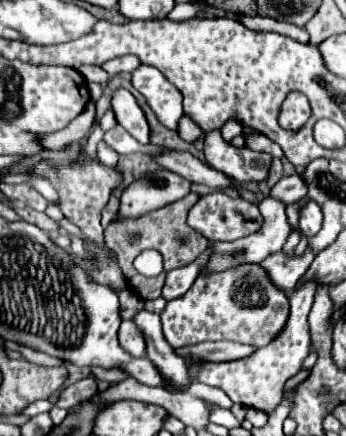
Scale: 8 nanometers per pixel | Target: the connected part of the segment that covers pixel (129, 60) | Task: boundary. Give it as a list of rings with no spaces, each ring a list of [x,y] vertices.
[[[122,55],[122,57],[114,57],[108,63],[102,63],[102,69],[107,71],[110,76],[120,75],[124,71],[134,71],[140,65],[140,59],[135,55]]]

